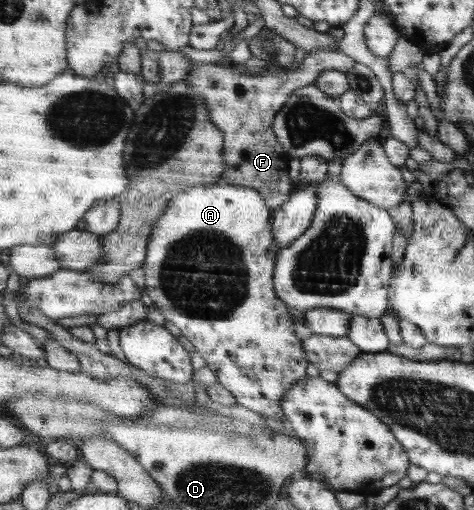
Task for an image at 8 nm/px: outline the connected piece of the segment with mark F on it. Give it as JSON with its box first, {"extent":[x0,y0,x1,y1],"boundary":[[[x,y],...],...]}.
{"extent":[184,49,356,209],"boundary":[[[317,49],[305,55],[299,65],[294,65],[287,70],[274,70],[268,73],[254,75],[240,74],[236,69],[219,66],[219,63],[193,66],[184,79],[185,83],[191,84],[199,95],[206,99],[207,107],[210,108],[210,119],[224,131],[224,160],[227,169],[217,179],[217,183],[228,183],[255,188],[264,196],[267,206],[273,209],[284,206],[292,193],[292,181],[288,177],[288,162],[290,155],[283,147],[282,142],[274,132],[274,115],[287,103],[288,93],[294,93],[301,87],[306,87],[316,81],[319,75],[328,70],[340,70],[347,72],[355,66],[356,61],[336,49]]]}

